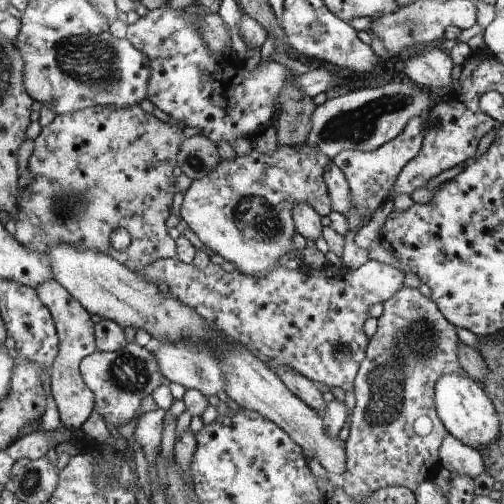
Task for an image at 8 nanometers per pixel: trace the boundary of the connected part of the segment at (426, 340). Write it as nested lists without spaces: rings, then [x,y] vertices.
[[[404,286],[400,290],[397,290],[389,299],[386,299],[383,302],[383,306],[383,312],[377,318],[377,330],[369,338],[365,350],[365,357],[359,364],[359,369],[353,382],[355,406],[351,410],[350,431],[347,441],[345,442],[345,448],[347,450],[347,469],[343,474],[345,480],[343,486],[344,492],[346,492],[348,496],[351,496],[352,499],[366,499],[384,487],[403,486],[413,492],[422,481],[432,480],[437,476],[439,470],[442,469],[440,467],[441,462],[439,461],[440,445],[446,436],[449,435],[449,432],[440,420],[435,407],[433,399],[435,395],[435,384],[442,375],[464,374],[457,355],[457,351],[462,342],[458,339],[458,335],[456,335],[456,327],[444,318],[444,315],[438,310],[436,303],[432,300],[432,297],[425,297],[418,288]]]

